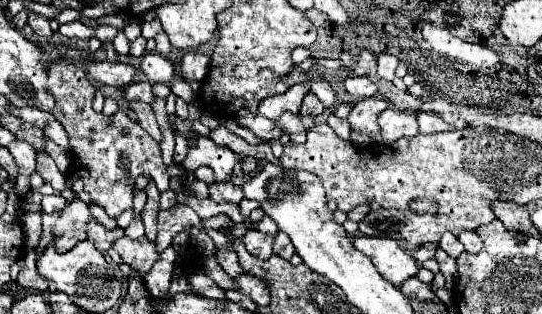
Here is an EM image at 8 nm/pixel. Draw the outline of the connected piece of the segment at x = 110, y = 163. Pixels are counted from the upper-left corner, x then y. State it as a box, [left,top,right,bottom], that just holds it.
[49,60,169,218]

